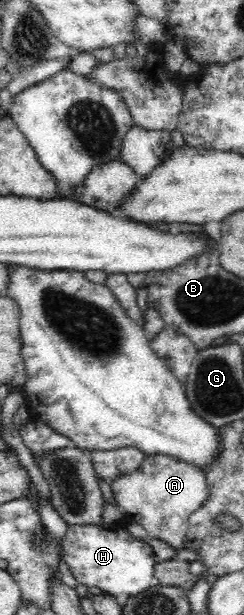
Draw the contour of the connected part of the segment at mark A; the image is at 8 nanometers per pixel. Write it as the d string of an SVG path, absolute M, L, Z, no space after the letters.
M170 455L147 456L135 471L114 477L110 487L116 505L131 517L131 522L143 526L149 535L166 541L176 551L185 545L189 515L209 496L204 470Z

